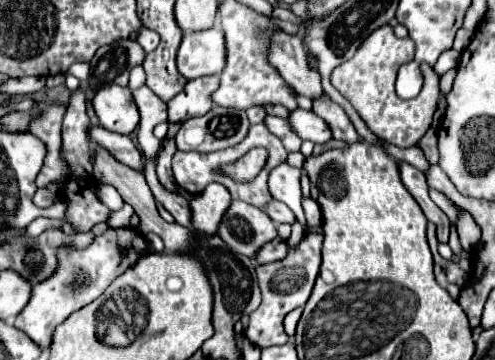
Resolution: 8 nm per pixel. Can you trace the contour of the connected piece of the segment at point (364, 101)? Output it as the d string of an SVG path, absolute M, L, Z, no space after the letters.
M385 24L385 26L377 28L375 32L371 32L363 40L363 44L355 52L355 56L349 62L343 62L339 68L335 68L331 74L333 86L353 104L353 108L357 110L361 120L367 124L367 128L375 136L387 140L389 144L401 146L401 148L415 146L423 138L423 134L431 126L433 112L437 110L437 100L439 100L439 76L425 62L421 64L425 84L423 84L419 98L401 100L395 94L397 70L401 64L411 62L413 56L415 56L413 40L397 38L393 34L393 28L389 24Z

